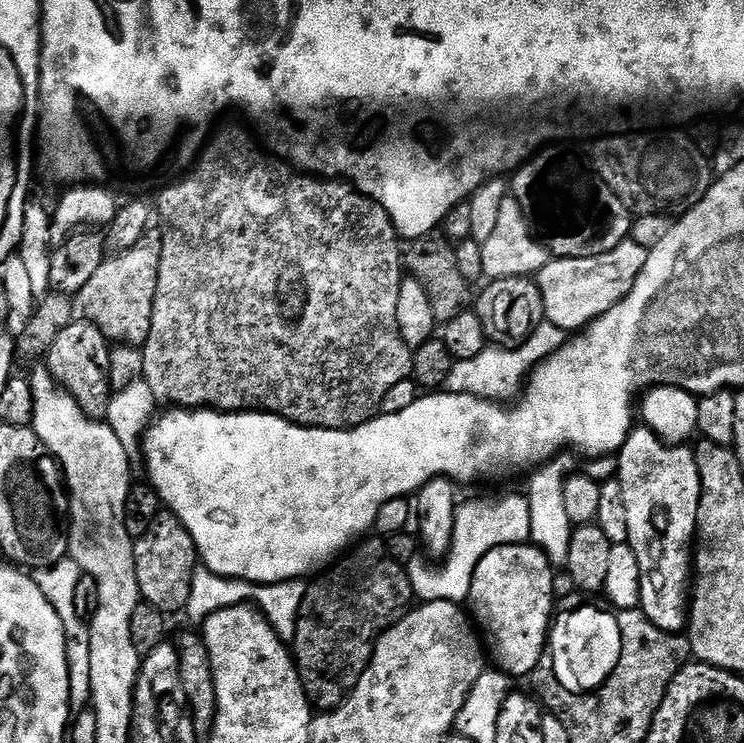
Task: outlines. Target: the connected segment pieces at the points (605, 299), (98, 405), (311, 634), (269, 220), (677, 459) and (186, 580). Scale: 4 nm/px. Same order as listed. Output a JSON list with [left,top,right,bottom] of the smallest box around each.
[[534,238,648,334],[46,318,110,420],[290,539,414,709],[142,128,413,428],[618,426,700,633],[134,510,198,613]]

